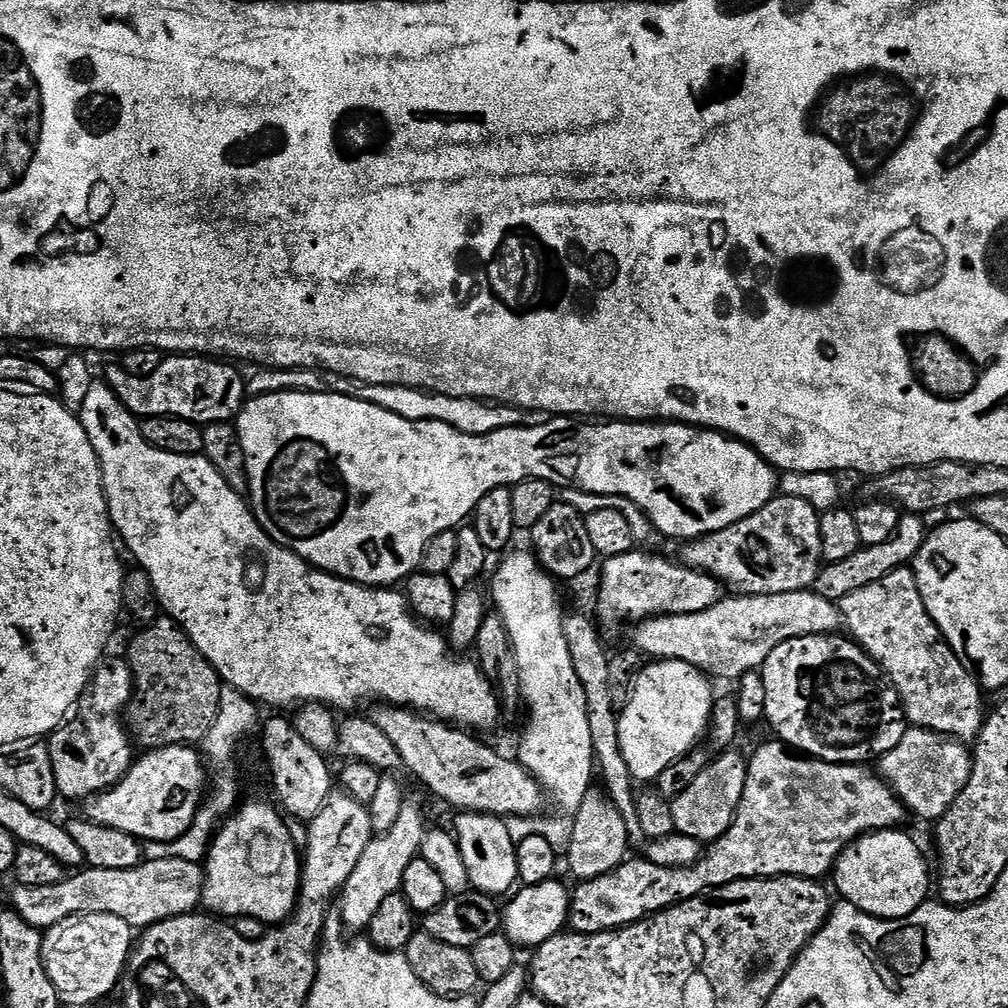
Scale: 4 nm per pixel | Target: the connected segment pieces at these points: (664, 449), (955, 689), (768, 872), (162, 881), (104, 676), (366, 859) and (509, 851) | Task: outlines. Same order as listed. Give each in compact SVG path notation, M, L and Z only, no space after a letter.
M285 390L283 392L266 392L262 396L252 396L240 410L240 415L236 417L234 423L240 441L242 442L242 450L246 454L246 470L248 471L248 487L250 489L250 507L256 513L257 522L266 530L266 534L274 542L278 542L284 548L290 549L292 552L298 553L307 564L311 564L313 568L321 568L323 572L328 572L332 576L340 576L343 580L353 580L355 584L367 584L369 586L396 586L399 582L407 581L408 577L413 575L420 568L422 562L422 554L426 550L426 546L430 542L430 538L434 538L443 532L451 532L459 529L475 513L478 502L482 502L482 498L486 498L486 494L490 494L490 490L498 490L499 488L511 488L512 485L528 480L530 478L538 478L545 480L557 486L565 484L568 488L576 488L580 492L591 492L594 496L602 496L611 498L611 496L625 496L632 504L637 504L642 511L648 515L648 520L661 532L664 536L669 536L672 540L680 540L679 542L687 542L697 540L703 536L714 534L718 530L726 530L726 526L734 526L738 522L742 522L742 518L750 518L750 514L754 514L758 510L762 510L762 506L766 506L766 502L770 502L773 496L778 492L778 472L773 468L767 460L764 460L759 454L753 450L749 444L743 444L741 440L737 440L730 436L725 436L723 432L714 432L706 428L698 428L691 424L681 424L679 422L581 422L576 418L552 418L549 424L536 424L533 428L529 426L517 426L515 428L503 428L502 430L494 430L490 434L482 434L481 436L471 436L470 434L462 434L458 430L454 430L454 426L446 426L446 422L434 422L433 420L411 420L410 418L402 418L398 414L394 414L390 410L386 410L382 406L374 406L370 402L362 402L353 396L343 396L331 390L321 390L319 392L293 392Z
M911 567L899 568L862 590L854 590L846 598L839 600L843 627L848 628L847 635L855 640L890 677L892 686L900 695L904 705L904 714L909 725L925 728L931 732L941 732L961 742L975 741L986 719L984 708L985 693L979 680L954 654L954 650L940 635L940 628L930 618L918 590L915 571Z
M772 738L769 744L764 744L748 760L748 773L746 774L746 786L742 790L742 802L736 811L736 817L732 819L730 830L722 834L720 840L711 845L712 848L703 853L695 864L689 868L667 868L658 866L650 862L647 858L629 858L620 864L610 874L602 874L593 880L582 880L571 889L571 904L569 906L568 924L571 931L594 934L595 932L612 932L616 928L625 928L628 924L637 924L639 920L644 920L654 913L660 912L663 908L673 908L675 904L681 904L683 900L689 900L695 896L703 896L705 892L712 891L713 888L721 888L724 884L729 884L735 880L755 880L757 878L775 878L778 876L803 876L805 880L820 880L824 875L831 873L836 866L836 859L843 854L845 847L854 840L859 840L862 836L867 836L870 832L883 832L895 829L906 817L906 809L899 796L892 791L891 787L879 775L871 776L868 772L863 772L860 764L832 764L829 760L818 760L809 758L803 754L793 754L779 739Z
M182 858L145 859L130 870L85 867L54 886L16 886L13 889L11 907L27 924L41 930L53 928L71 916L90 914L114 914L114 918L122 918L132 929L143 930L175 916L195 913L204 895L204 869Z
M105 655L96 665L88 690L80 697L70 722L61 724L47 741L56 790L63 799L65 796L68 800L84 802L97 792L108 791L128 773L134 763L133 741L122 719L134 695L132 667L127 659L120 657L119 660L112 655Z
M410 800L404 804L394 826L373 838L369 846L366 846L366 851L359 858L353 874L350 874L350 878L341 889L338 902L341 904L338 906L341 923L347 931L348 929L365 931L373 920L375 911L382 906L383 899L401 889L406 868L410 866L410 862L419 857L421 844L427 831L428 826L424 824L421 808Z
M461 811L457 816L460 817L456 820L454 835L462 862L466 862L469 885L477 892L497 898L503 897L503 892L511 893L518 884L516 844L511 840L513 829L504 825L507 823L501 817L487 816L485 812Z

